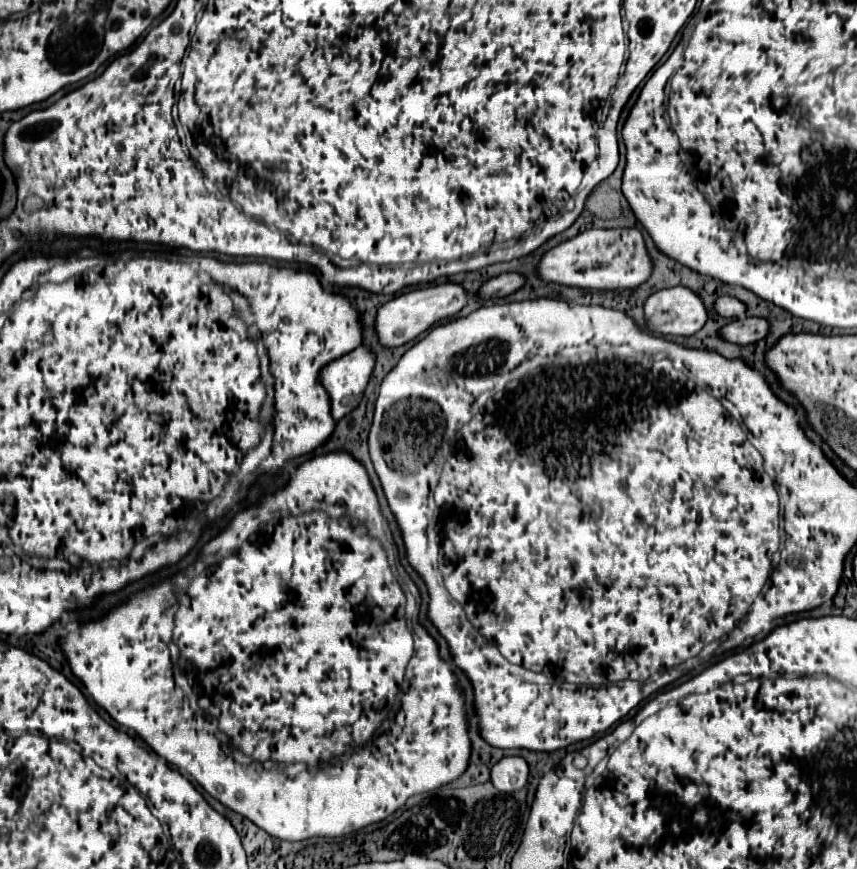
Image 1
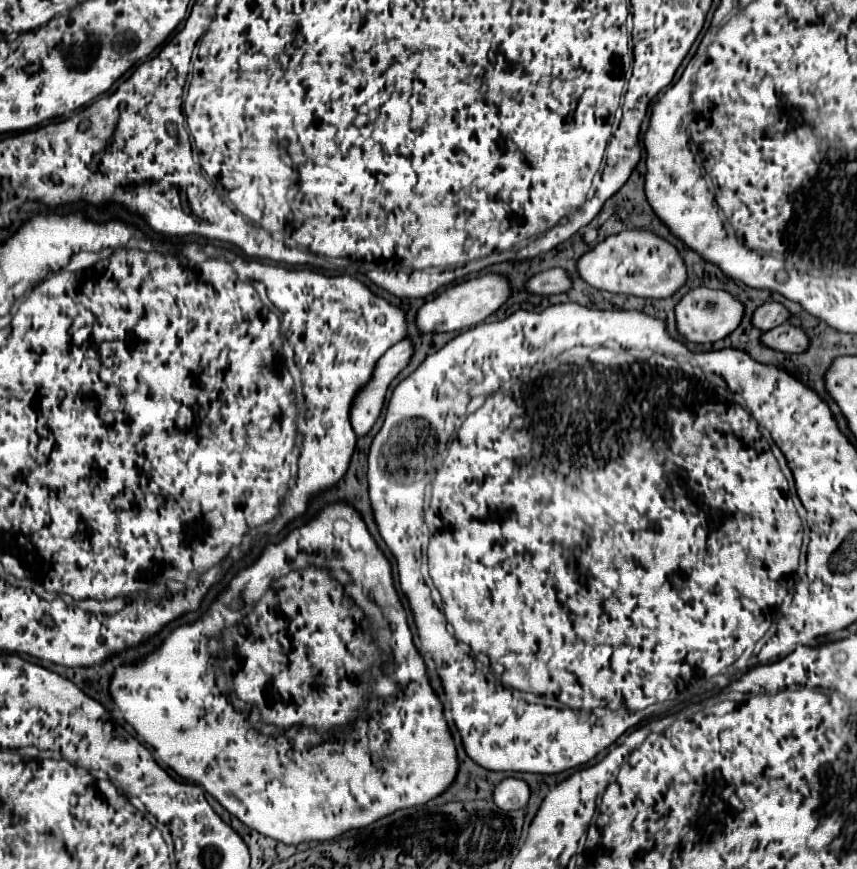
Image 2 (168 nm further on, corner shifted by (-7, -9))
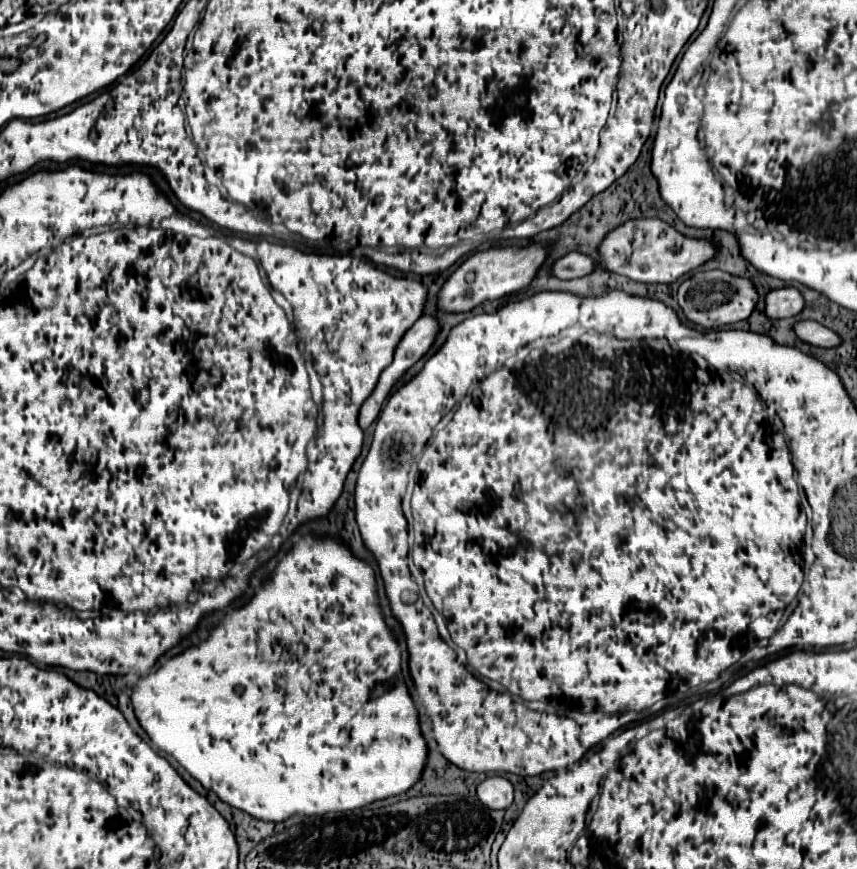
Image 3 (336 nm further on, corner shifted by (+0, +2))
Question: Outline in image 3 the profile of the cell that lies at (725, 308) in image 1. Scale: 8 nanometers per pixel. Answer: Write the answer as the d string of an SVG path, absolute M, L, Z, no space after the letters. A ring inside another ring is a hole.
M795 288L769 290L765 296L765 314L771 320L791 318L803 310L803 296Z

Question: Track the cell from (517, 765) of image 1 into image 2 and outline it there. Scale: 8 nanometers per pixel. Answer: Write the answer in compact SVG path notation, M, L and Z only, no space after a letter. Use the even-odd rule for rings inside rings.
M508 777L494 789L494 803L502 811L516 811L526 807L530 797L530 789L522 779Z

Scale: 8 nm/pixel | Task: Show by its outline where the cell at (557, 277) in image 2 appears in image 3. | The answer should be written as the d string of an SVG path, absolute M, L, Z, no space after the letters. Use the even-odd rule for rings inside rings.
M571 252L563 258L557 258L551 266L551 276L559 278L559 280L573 280L573 278L581 278L589 272L595 270L595 262L591 256L579 254L579 252Z

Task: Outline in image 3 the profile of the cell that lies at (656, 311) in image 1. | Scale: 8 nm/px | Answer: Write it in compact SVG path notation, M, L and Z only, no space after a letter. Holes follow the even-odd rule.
M721 270L695 272L691 278L687 278L679 286L677 298L679 298L679 306L685 314L685 318L701 328L719 328L719 326L727 326L727 324L745 320L745 318L749 318L749 314L753 312L753 308L757 304L757 292L755 292L755 286L751 284L751 280L733 276L733 274L727 274Z

